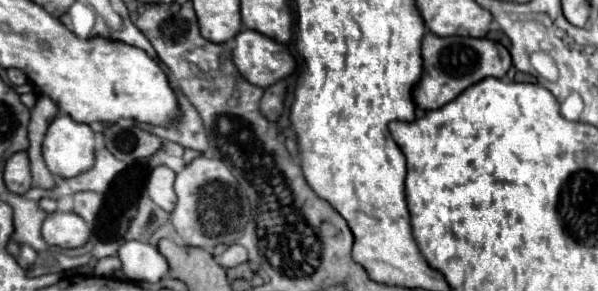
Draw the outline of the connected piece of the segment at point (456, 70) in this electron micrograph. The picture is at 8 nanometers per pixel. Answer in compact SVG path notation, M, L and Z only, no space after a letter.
M427 32L423 38L423 78L413 88L413 102L423 110L437 110L455 100L469 84L485 76L503 78L511 68L509 50L489 38L441 38Z

